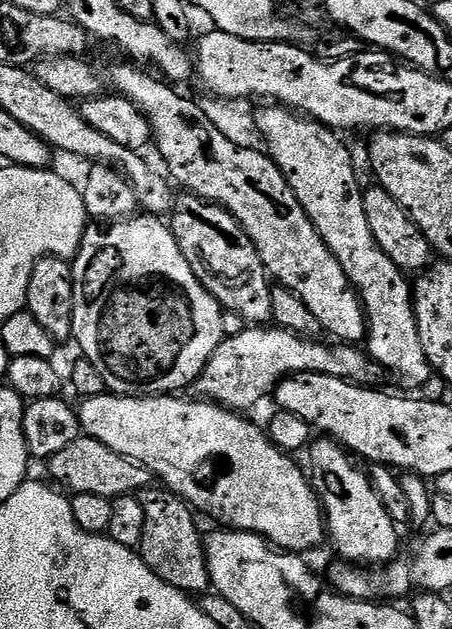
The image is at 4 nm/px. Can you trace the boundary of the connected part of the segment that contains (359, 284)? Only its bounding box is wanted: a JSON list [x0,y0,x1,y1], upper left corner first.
[255,107,433,385]

